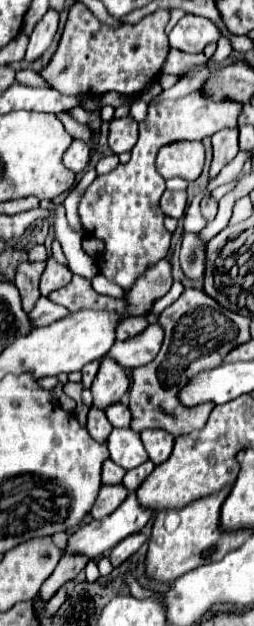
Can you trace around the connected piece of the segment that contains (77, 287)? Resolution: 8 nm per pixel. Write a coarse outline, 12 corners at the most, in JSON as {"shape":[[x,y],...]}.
{"shape":[[89,279],[71,283],[49,299],[69,311],[123,309],[123,299],[93,291]]}

